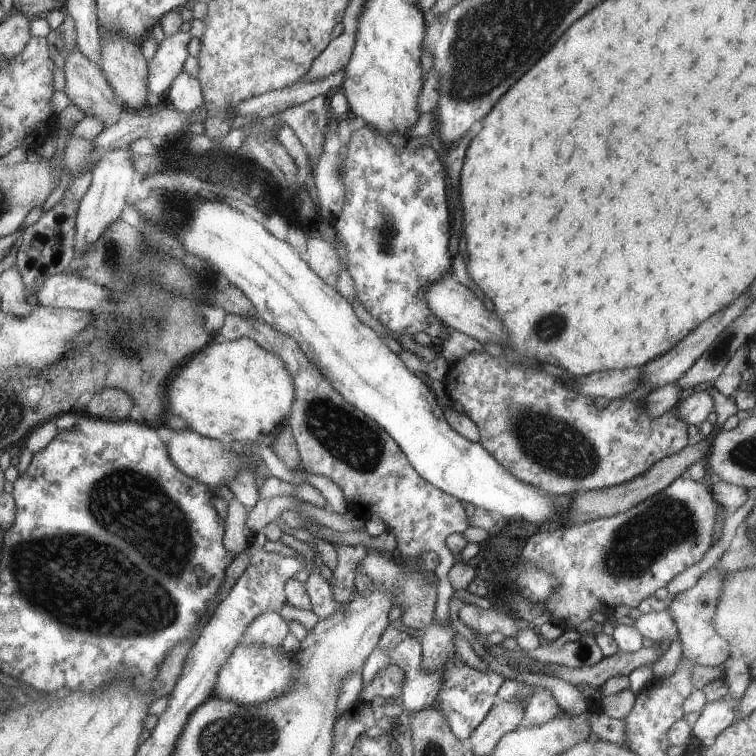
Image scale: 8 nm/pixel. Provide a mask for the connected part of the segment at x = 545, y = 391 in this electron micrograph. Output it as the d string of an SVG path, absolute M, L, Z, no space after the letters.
M487 352L482 354L466 354L464 357L451 364L448 372L445 374L446 380L446 396L456 402L462 412L472 419L472 422L479 428L480 443L502 466L510 470L514 476L521 479L522 482L528 483L532 486L540 488L546 494L554 496L559 500L569 499L576 493L583 493L586 491L593 491L596 489L603 489L614 485L621 485L622 483L632 481L633 478L644 474L648 469L652 468L654 464L661 461L663 458L671 457L676 453L681 453L691 440L688 438L688 424L684 420L677 417L677 408L670 409L659 418L651 419L645 413L645 406L640 401L632 401L622 399L612 399L608 406L603 410L598 410L594 404L594 399L588 398L585 395L578 394L573 391L566 382L562 382L559 378L547 374L546 372L536 372L536 370L527 368L519 364L515 365L513 362L508 362L505 356L496 358L489 355Z

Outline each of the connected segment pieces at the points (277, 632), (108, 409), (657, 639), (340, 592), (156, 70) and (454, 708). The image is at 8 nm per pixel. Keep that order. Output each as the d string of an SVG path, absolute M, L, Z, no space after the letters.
M265 612L260 617L256 617L246 629L241 643L278 649L288 634L290 634L288 622L280 613Z
M110 387L94 395L84 410L99 419L126 421L134 405L133 398L125 390Z
M668 610L660 612L644 613L636 619L634 625L644 638L650 638L652 642L669 645L674 641L679 641L679 626Z
M338 545L337 565L333 570L334 578L330 584L333 590L333 600L340 605L350 600L350 594L354 593L358 585L357 567L359 562L367 555L367 548L362 545Z
M178 31L172 36L166 36L154 58L149 62L149 92L154 99L168 92L173 80L182 72L184 62L190 55L188 42L193 35Z
M458 655L451 657L442 670L444 682L432 706L436 706L442 714L445 714L453 733L459 739L469 742L472 732L488 716L492 707L499 702L498 692L505 678L490 669L488 672L472 669Z

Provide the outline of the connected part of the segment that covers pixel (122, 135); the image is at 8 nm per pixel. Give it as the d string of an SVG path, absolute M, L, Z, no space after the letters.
M172 105L155 107L156 112L143 116L141 111L126 108L122 118L108 127L105 127L99 135L93 138L94 148L90 151L89 159L91 165L89 166L90 172L97 164L97 162L103 158L106 153L116 149L117 151L128 151L131 148L131 144L141 138L149 138L153 140L154 144L158 145L162 143L167 136L173 136L176 132L180 132L182 128L190 126L191 123L196 121L203 121L206 118L207 112L205 106L194 113L180 112Z

